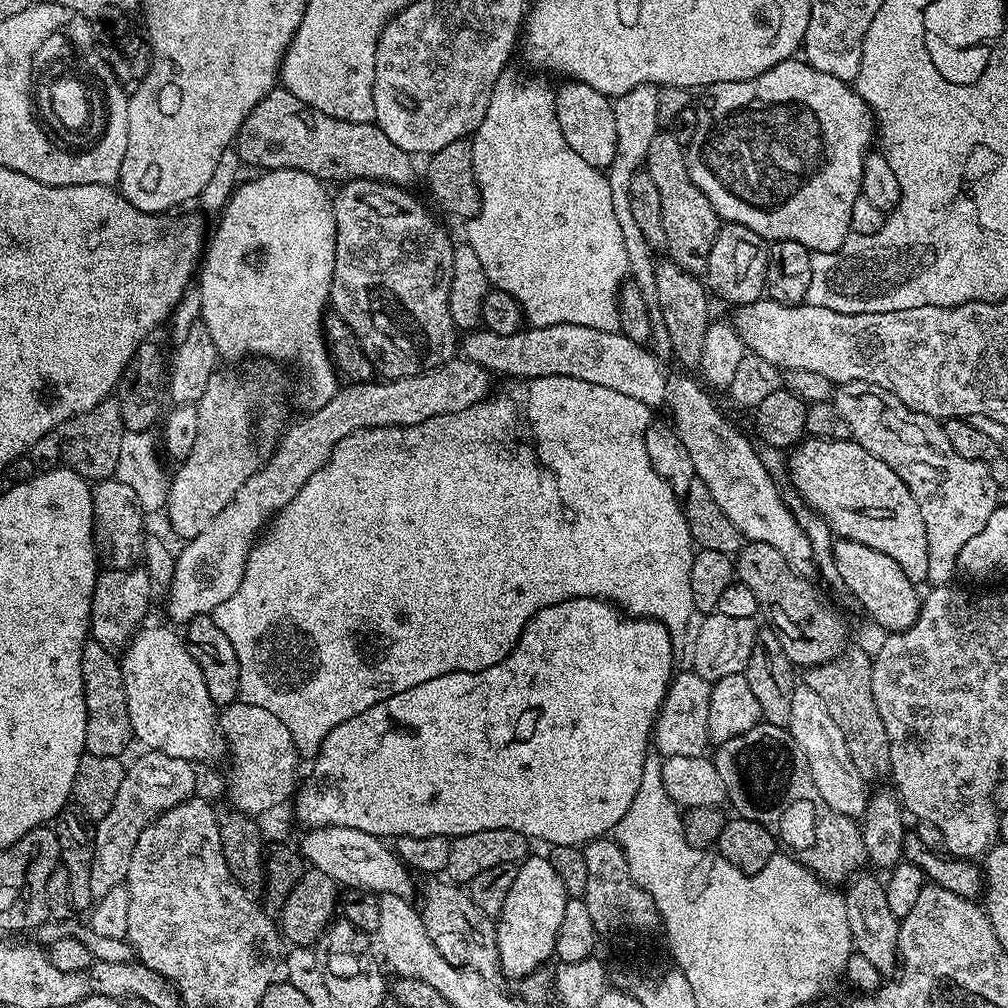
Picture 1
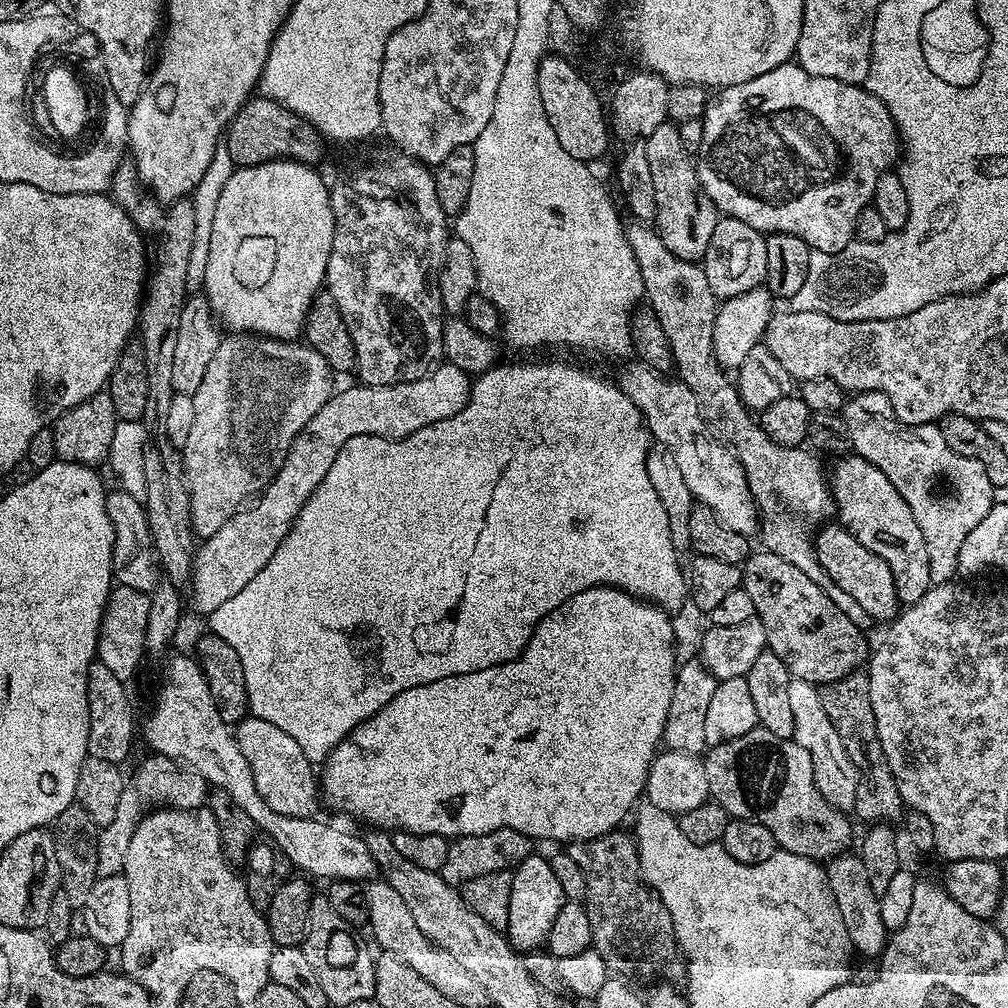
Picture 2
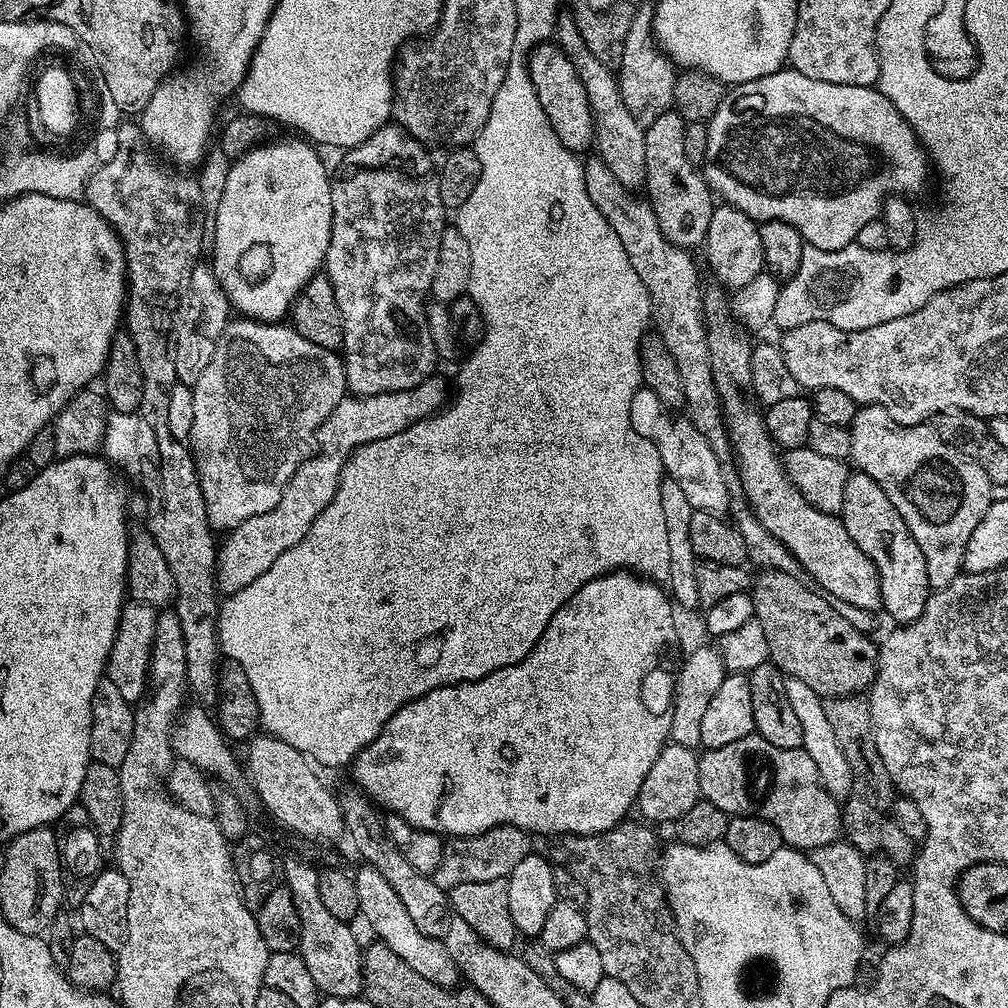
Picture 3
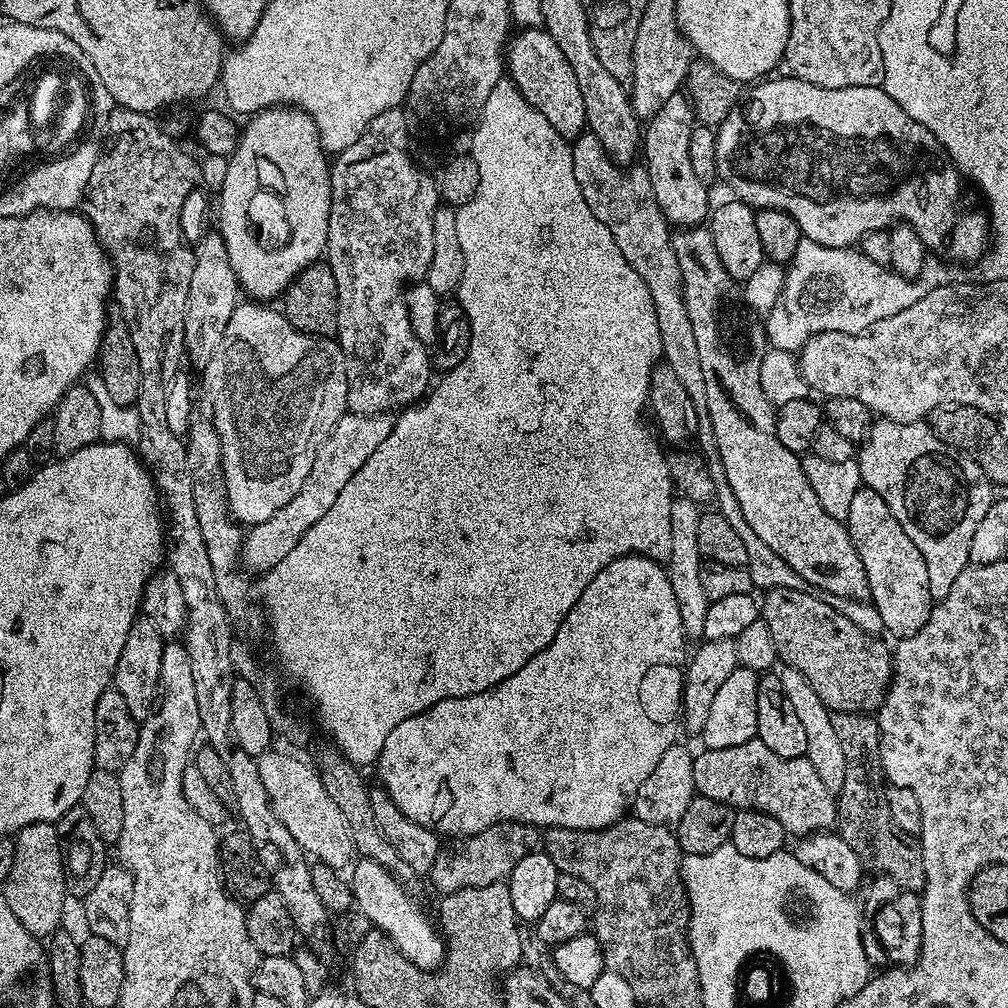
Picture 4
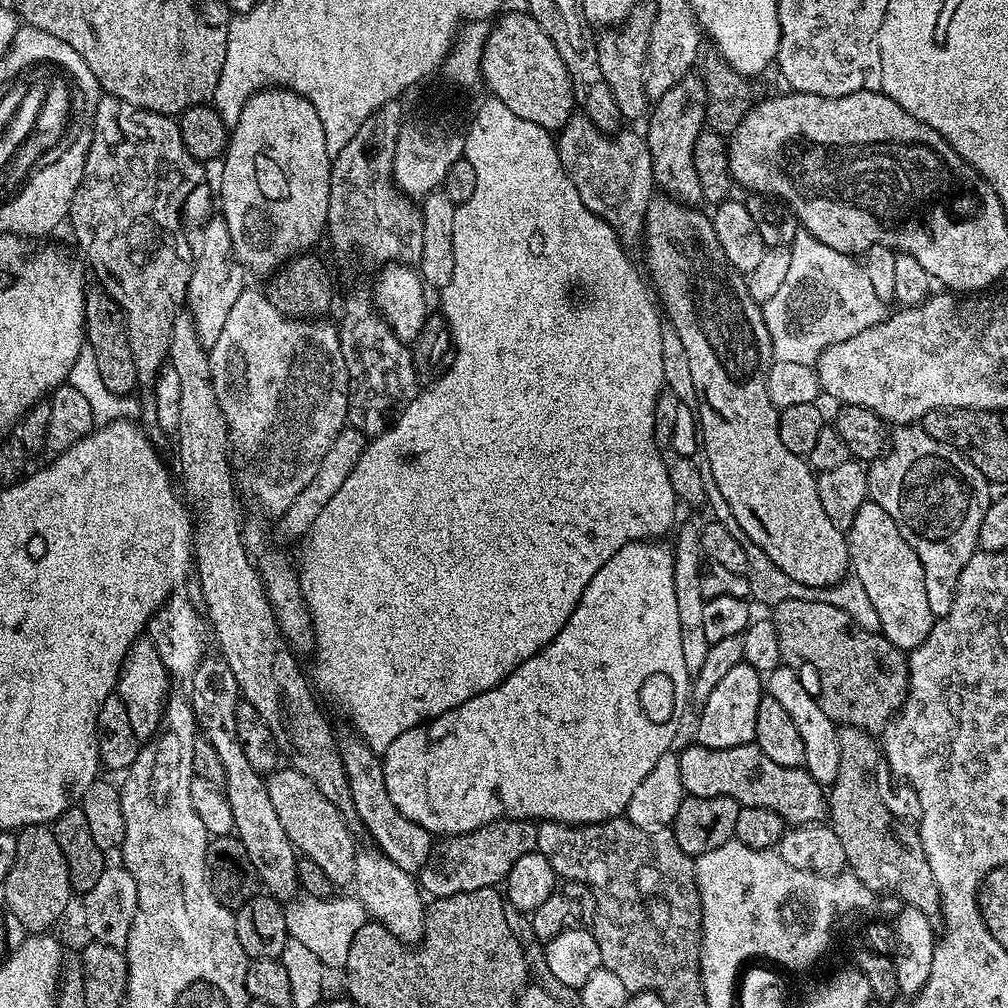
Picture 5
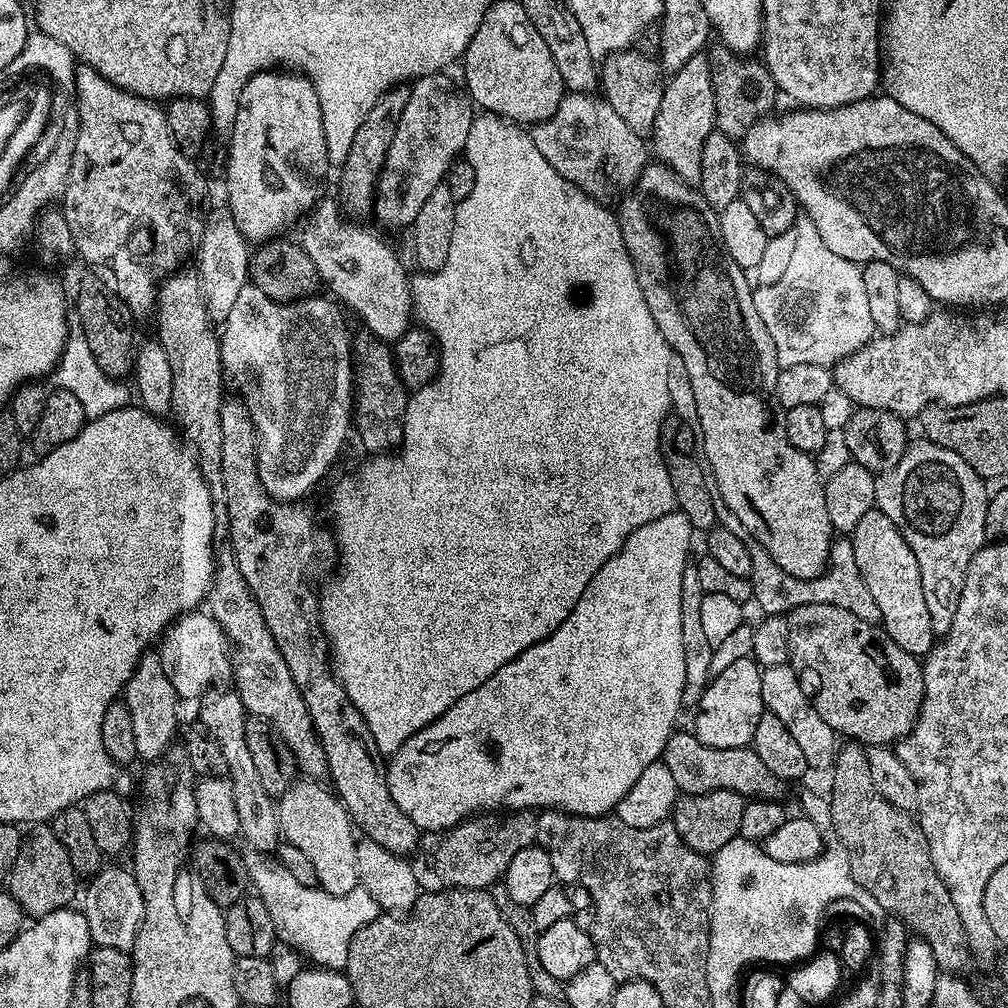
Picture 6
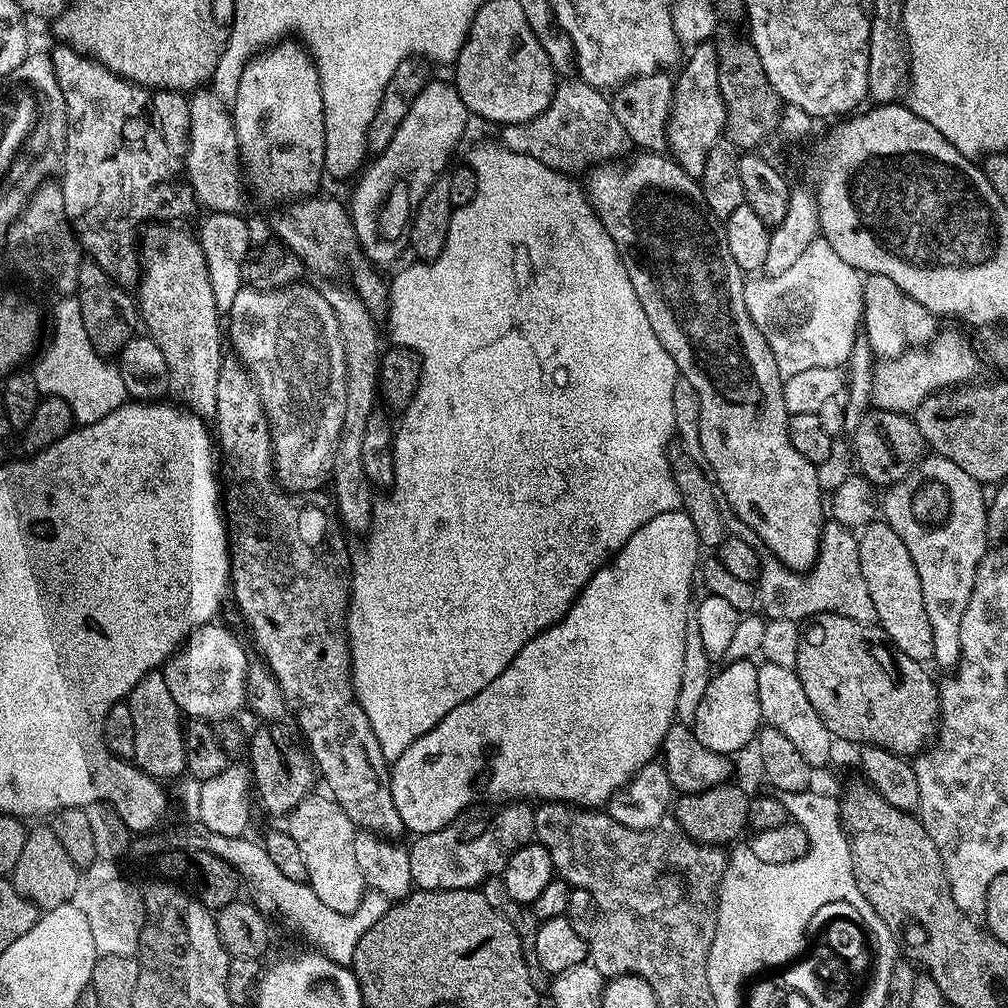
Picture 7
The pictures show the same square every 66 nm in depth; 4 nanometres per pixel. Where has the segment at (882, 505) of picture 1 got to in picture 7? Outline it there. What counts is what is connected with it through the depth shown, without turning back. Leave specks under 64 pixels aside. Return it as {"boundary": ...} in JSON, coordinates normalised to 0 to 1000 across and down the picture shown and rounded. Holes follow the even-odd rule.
{"boundary":[[[876,514],[860,520],[852,529],[851,535],[855,573],[859,573],[859,582],[863,584],[863,593],[867,597],[867,607],[873,622],[887,637],[887,641],[895,645],[895,649],[903,649],[903,653],[914,657],[924,656],[927,637],[923,613],[919,613],[915,577],[911,573],[907,554],[903,554],[903,546],[899,546],[899,538],[891,534],[891,530]]]}

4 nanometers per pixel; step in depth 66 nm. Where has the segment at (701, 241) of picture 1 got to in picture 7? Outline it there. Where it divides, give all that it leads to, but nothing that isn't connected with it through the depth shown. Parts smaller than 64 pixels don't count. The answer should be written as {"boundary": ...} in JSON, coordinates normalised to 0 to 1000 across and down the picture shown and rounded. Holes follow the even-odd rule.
{"boundary":[[[709,43],[689,45],[678,61],[679,72],[669,79],[667,89],[667,118],[663,121],[665,154],[681,173],[693,176],[700,169],[700,157],[709,143],[715,142],[721,121],[720,101],[712,81],[713,56]]]}

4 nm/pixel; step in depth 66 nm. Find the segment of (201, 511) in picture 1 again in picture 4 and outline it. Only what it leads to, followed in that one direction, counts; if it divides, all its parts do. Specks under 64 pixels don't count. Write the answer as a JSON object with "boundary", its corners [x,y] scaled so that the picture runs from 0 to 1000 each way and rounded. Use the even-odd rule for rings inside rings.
{"boundary":[[[258,300],[235,301],[232,312],[228,312],[228,320],[224,323],[224,331],[212,347],[212,355],[200,367],[202,373],[202,393],[206,396],[208,416],[212,427],[216,431],[216,438],[220,440],[220,470],[224,478],[224,494],[226,505],[230,508],[230,514],[239,522],[249,522],[256,518],[264,518],[264,514],[272,514],[280,502],[300,486],[300,478],[304,478],[308,470],[308,462],[312,462],[313,448],[317,445],[317,439],[325,434],[327,427],[345,409],[345,380],[343,379],[343,355],[332,336],[323,333],[309,333],[292,323],[282,314],[281,309],[270,307]]]}

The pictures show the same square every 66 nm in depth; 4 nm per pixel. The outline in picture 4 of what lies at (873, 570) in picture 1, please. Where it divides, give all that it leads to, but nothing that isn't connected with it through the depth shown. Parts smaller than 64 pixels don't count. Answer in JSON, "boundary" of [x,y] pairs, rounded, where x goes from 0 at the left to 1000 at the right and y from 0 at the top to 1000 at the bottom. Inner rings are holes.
{"boundary":[[[701,225],[681,226],[672,229],[666,237],[673,264],[677,268],[681,312],[685,312],[688,339],[692,339],[692,359],[696,359],[700,415],[706,424],[704,437],[710,439],[714,464],[734,503],[737,523],[748,526],[748,530],[752,530],[752,534],[756,534],[756,538],[760,538],[760,542],[764,542],[764,546],[768,546],[768,550],[772,550],[772,554],[776,554],[776,558],[780,558],[780,562],[784,562],[784,565],[788,565],[788,569],[803,584],[821,591],[832,591],[837,597],[860,596],[859,565],[855,562],[855,554],[851,554],[851,546],[847,546],[840,523],[815,506],[815,498],[812,498],[812,490],[808,490],[804,474],[800,474],[798,469],[795,453],[772,438],[770,405],[762,398],[760,391],[756,391],[754,374],[756,355],[764,344],[759,322],[755,318],[753,321],[750,318],[753,316],[736,301],[735,283],[724,272],[720,272],[720,264],[716,264],[716,256],[712,256],[708,236]]]}

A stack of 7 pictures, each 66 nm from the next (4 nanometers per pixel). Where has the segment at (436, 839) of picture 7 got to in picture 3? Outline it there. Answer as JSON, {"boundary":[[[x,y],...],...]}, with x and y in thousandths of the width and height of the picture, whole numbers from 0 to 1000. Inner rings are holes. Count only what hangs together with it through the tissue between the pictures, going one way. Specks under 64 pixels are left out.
{"boundary":[[[495,817],[478,827],[445,832],[440,839],[438,856],[431,863],[429,873],[435,880],[446,883],[462,875],[490,875],[490,871],[502,871],[518,851],[529,848],[528,833],[525,825],[505,817]]]}

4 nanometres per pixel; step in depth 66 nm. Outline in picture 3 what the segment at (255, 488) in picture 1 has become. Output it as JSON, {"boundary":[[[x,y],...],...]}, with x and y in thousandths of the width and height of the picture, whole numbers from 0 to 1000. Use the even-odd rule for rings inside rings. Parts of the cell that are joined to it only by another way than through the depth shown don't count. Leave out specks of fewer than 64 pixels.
{"boundary":[[[433,376],[420,377],[418,381],[407,387],[395,387],[394,389],[371,391],[370,393],[342,392],[341,397],[335,399],[335,403],[331,403],[327,415],[323,415],[323,419],[317,425],[315,430],[317,445],[314,448],[313,445],[302,457],[302,461],[292,470],[292,474],[288,474],[276,502],[272,502],[272,506],[264,506],[264,510],[244,514],[244,518],[240,518],[223,531],[226,533],[220,536],[216,544],[217,586],[222,589],[239,587],[244,581],[248,581],[248,577],[252,577],[252,573],[264,569],[264,565],[268,565],[268,562],[272,562],[272,558],[276,558],[276,554],[280,554],[280,550],[284,550],[284,546],[288,546],[292,542],[296,542],[296,538],[300,538],[300,534],[306,529],[308,522],[315,514],[315,510],[319,510],[319,506],[331,494],[331,490],[335,486],[335,478],[341,465],[341,459],[345,457],[346,452],[357,441],[375,438],[379,435],[387,435],[391,431],[411,423],[416,417],[422,417],[425,413],[430,413],[432,409],[441,404],[446,393],[446,385],[445,382],[443,385],[438,378]]]}

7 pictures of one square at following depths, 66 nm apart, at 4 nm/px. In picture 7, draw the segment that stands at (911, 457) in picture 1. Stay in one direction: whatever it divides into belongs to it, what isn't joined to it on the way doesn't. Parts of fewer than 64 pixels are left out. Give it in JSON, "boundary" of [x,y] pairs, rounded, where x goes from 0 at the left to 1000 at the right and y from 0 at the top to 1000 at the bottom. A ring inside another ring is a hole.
{"boundary":[[[921,450],[902,472],[884,481],[878,488],[881,489],[875,492],[876,515],[888,526],[891,534],[899,538],[899,546],[903,546],[903,554],[907,554],[907,562],[915,577],[915,597],[919,601],[919,613],[923,613],[927,637],[925,655],[939,665],[947,664],[952,657],[954,645],[954,611],[958,609],[958,601],[968,580],[970,562],[982,543],[980,502],[975,498],[973,479],[962,474],[962,470],[958,470],[958,466],[954,466],[954,462],[950,462],[950,458],[941,452]]]}

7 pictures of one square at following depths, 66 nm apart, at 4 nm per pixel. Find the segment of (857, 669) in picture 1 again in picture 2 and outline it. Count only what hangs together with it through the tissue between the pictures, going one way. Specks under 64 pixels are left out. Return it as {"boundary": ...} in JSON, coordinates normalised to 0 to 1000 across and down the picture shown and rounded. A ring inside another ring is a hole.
{"boundary":[[[850,665],[837,675],[828,675],[813,683],[815,704],[819,704],[819,712],[827,716],[827,724],[831,724],[831,732],[835,732],[835,740],[839,740],[839,748],[843,748],[843,756],[847,756],[853,765],[855,780],[849,789],[847,810],[850,814],[888,815],[895,810],[895,795],[889,773],[877,750],[875,736],[871,732],[871,720],[867,712],[867,700],[863,700],[863,677],[860,666]]]}

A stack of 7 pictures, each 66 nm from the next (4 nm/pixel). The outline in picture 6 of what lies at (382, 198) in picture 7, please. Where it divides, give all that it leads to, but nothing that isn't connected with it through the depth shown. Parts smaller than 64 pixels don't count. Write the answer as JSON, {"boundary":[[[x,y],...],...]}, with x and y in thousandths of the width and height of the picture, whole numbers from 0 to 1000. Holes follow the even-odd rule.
{"boundary":[[[432,71],[426,75],[418,75],[408,84],[407,101],[403,101],[403,109],[399,109],[397,119],[391,129],[391,137],[385,146],[381,164],[377,170],[377,178],[373,180],[373,197],[371,214],[381,222],[401,222],[407,224],[411,216],[415,216],[415,208],[419,208],[419,200],[431,192],[437,183],[441,182],[446,165],[452,162],[462,145],[462,137],[466,137],[466,129],[470,118],[470,103],[453,83],[440,71]]]}

